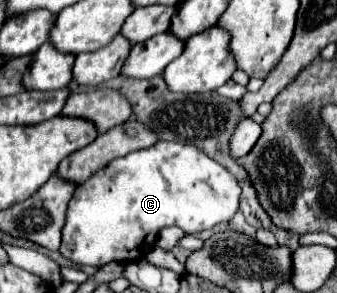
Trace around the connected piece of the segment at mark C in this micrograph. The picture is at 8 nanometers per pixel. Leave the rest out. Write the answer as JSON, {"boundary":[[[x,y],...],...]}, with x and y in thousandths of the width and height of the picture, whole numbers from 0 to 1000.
{"boundary":[[[466,485],[448,505],[389,519],[365,539],[323,553],[306,580],[282,587],[258,621],[223,642],[199,703],[199,751],[187,771],[181,874],[240,908],[300,915],[323,894],[395,894],[424,881],[460,840],[472,792],[490,771],[531,771],[549,799],[632,778],[638,765],[680,758],[709,717],[715,642],[703,614],[638,546],[585,519],[561,491]]]}

